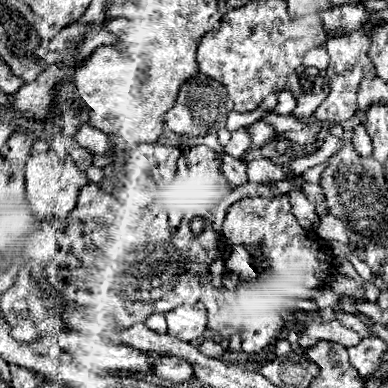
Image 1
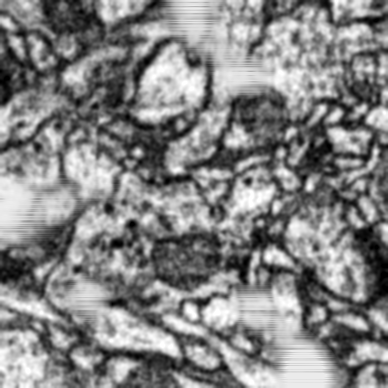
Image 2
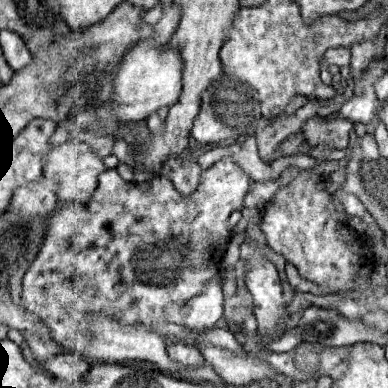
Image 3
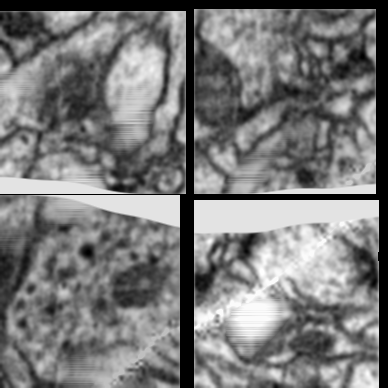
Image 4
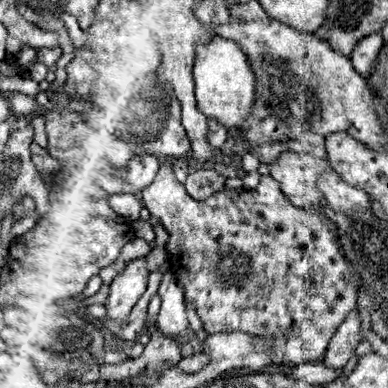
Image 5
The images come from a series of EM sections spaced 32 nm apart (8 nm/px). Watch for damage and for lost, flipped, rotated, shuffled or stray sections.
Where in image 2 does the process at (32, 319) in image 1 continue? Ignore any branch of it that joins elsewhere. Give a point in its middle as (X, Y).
(158, 240)

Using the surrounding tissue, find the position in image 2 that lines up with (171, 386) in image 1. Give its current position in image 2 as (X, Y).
(200, 374)

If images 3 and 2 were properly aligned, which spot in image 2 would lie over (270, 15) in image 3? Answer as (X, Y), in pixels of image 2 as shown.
(299, 21)

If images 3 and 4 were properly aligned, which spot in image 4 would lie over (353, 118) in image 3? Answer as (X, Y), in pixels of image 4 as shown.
(332, 116)

